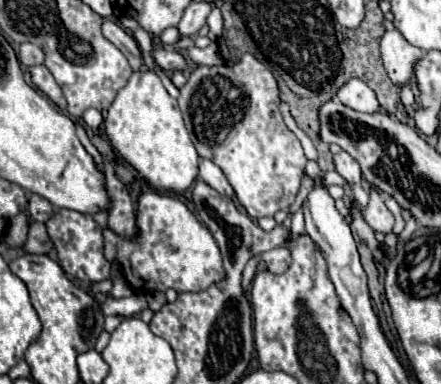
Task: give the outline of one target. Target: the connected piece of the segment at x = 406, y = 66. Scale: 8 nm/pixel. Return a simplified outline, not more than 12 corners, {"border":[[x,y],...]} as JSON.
{"border":[[398,29],[384,33],[384,67],[398,87],[414,75],[422,49]]}

